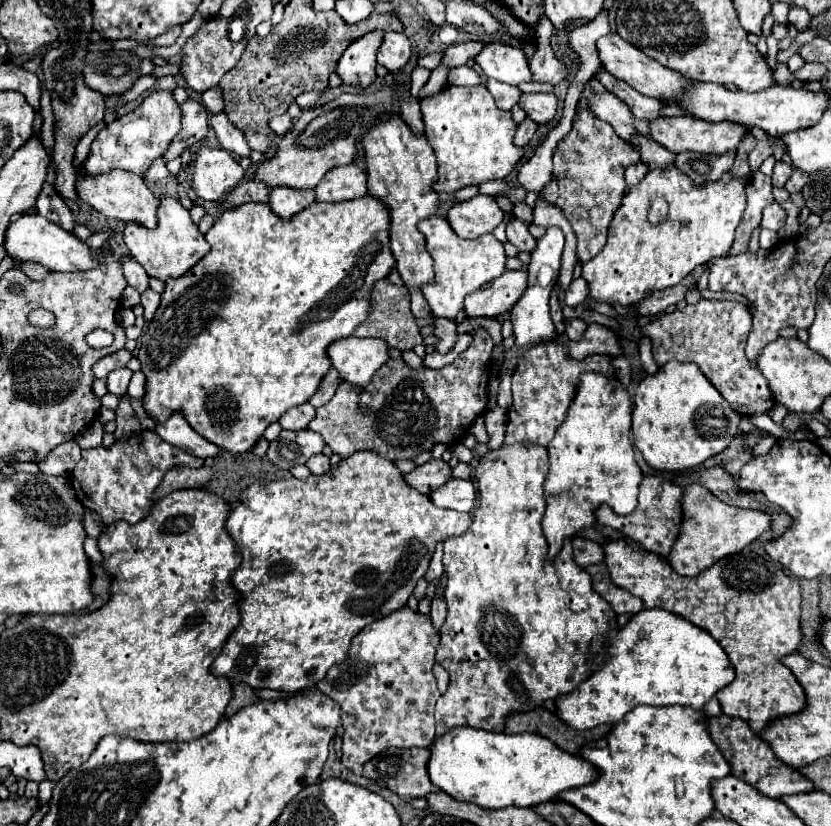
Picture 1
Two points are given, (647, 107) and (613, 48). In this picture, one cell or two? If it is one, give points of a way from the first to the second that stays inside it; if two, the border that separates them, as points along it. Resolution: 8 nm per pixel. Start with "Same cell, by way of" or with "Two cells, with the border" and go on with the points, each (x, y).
Two cells, with the border (602, 67), (609, 74), (615, 76), (617, 80), (622, 80), (624, 83), (629, 84), (629, 86), (641, 92), (641, 94), (651, 98), (658, 98)

